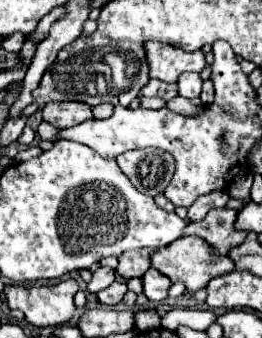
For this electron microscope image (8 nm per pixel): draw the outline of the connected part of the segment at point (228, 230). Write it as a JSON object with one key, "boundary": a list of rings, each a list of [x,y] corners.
{"boundary":[[[218,208],[210,210],[202,220],[190,222],[184,234],[198,234],[202,236],[214,250],[216,256],[228,256],[230,248],[236,248],[246,238],[246,232],[234,230],[236,210]]]}

